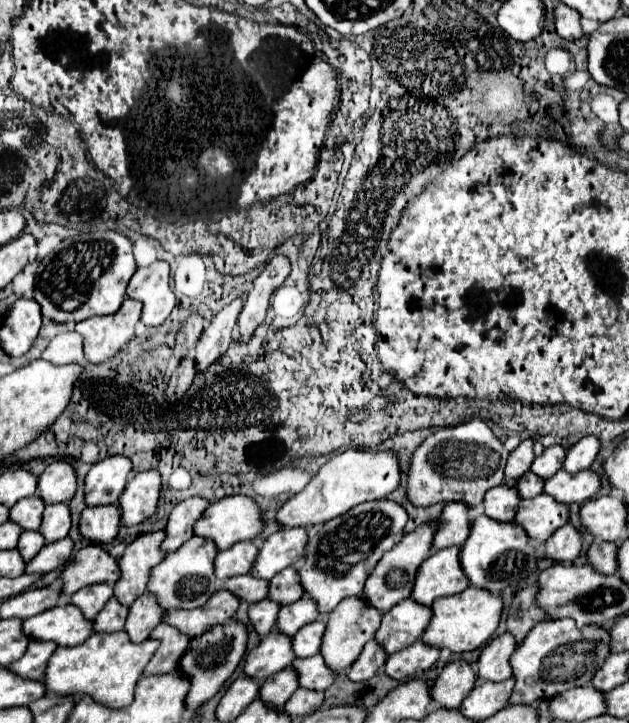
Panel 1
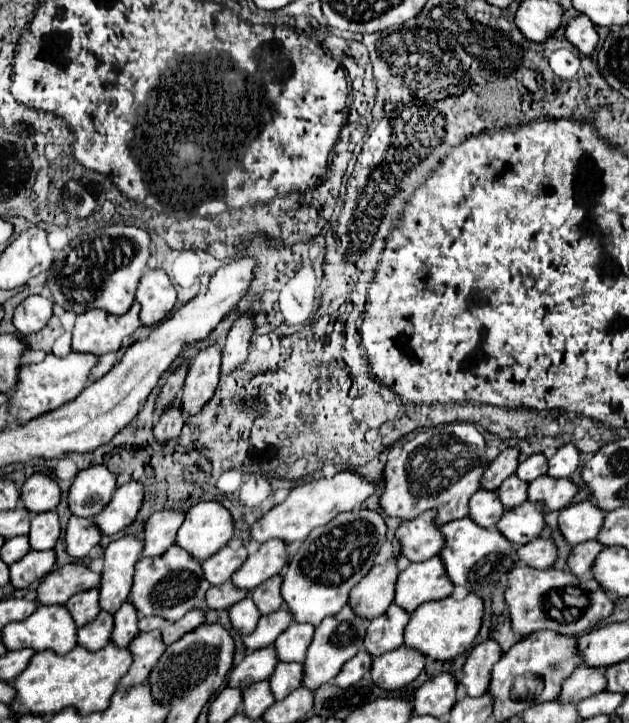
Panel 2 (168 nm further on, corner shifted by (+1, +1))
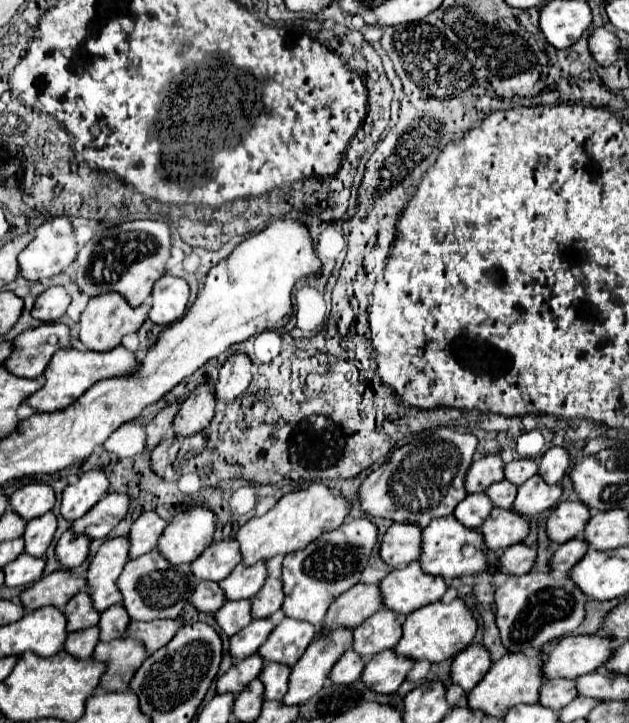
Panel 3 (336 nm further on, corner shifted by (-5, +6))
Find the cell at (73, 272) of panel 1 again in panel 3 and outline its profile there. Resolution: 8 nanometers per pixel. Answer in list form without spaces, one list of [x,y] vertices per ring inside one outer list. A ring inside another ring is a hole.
[[[132,220],[104,228],[78,252],[74,282],[90,298],[118,292],[130,306],[140,306],[150,296],[154,282],[164,274],[166,260],[170,258],[170,240],[170,226],[160,220]]]

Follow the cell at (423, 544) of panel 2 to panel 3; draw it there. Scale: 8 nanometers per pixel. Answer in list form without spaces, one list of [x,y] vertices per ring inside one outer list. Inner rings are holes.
[[[392,524],[384,534],[380,556],[386,564],[398,568],[406,566],[412,560],[418,560],[420,552],[420,528],[414,524]]]

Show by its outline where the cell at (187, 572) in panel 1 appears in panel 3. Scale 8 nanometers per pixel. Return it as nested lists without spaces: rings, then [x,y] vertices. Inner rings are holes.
[[[152,550],[136,560],[128,560],[118,578],[118,588],[124,596],[122,604],[128,610],[130,618],[150,622],[156,618],[176,618],[190,600],[194,584],[198,582],[200,580],[190,572],[190,564],[174,566],[160,552]]]

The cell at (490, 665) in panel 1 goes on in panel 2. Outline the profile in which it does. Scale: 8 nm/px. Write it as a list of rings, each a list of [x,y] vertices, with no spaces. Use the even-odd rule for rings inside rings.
[[[492,639],[476,645],[468,653],[468,659],[462,667],[464,677],[460,683],[466,687],[466,693],[470,697],[480,697],[486,693],[486,687],[488,687],[490,675],[492,675],[492,667],[494,667],[494,663],[498,663],[500,655],[502,655],[500,647]]]

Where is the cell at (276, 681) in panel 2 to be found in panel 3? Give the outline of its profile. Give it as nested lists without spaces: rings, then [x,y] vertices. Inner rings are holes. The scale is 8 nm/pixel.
[[[266,664],[260,680],[264,682],[264,698],[266,700],[282,700],[288,690],[288,678],[292,668],[286,668],[286,664]]]

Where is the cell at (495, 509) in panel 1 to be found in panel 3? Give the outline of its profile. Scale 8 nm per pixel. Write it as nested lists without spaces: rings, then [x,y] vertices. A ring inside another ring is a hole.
[[[476,492],[476,494],[468,494],[466,500],[462,500],[456,510],[454,516],[468,528],[482,528],[486,516],[490,516],[494,504],[490,504],[490,498],[484,492]]]

